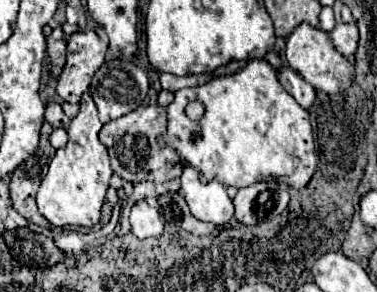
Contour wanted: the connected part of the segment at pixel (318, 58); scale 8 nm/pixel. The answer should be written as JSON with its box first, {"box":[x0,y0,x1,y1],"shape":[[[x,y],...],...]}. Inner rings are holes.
{"box":[285,23,355,95],"shape":[[[301,23],[287,37],[285,55],[287,55],[287,63],[289,63],[289,67],[293,71],[297,71],[315,89],[321,89],[321,91],[325,91],[329,95],[343,93],[353,83],[353,73],[355,73],[353,65],[347,61],[347,57],[343,57],[341,53],[335,51],[335,47],[333,47],[333,43],[329,39],[329,33],[325,33],[325,31],[317,29],[317,27],[311,27],[309,23]]]}

